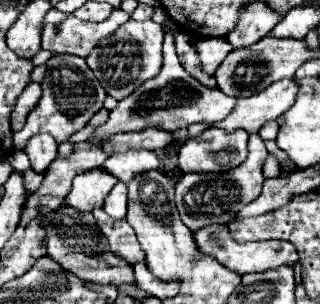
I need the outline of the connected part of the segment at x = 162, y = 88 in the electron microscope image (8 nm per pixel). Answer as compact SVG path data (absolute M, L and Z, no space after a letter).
M172 24L172 28L164 38L164 52L162 52L164 62L162 62L160 74L154 76L152 80L146 80L146 84L138 86L130 96L120 100L118 106L110 112L108 122L98 126L92 138L110 138L112 134L118 134L118 132L140 132L148 126L164 128L168 132L178 132L182 128L188 128L192 122L206 122L208 126L212 126L214 122L226 118L232 112L236 98L226 96L218 88L202 86L180 66L178 54L174 48L174 38L172 38L174 30L176 30L176 24Z

